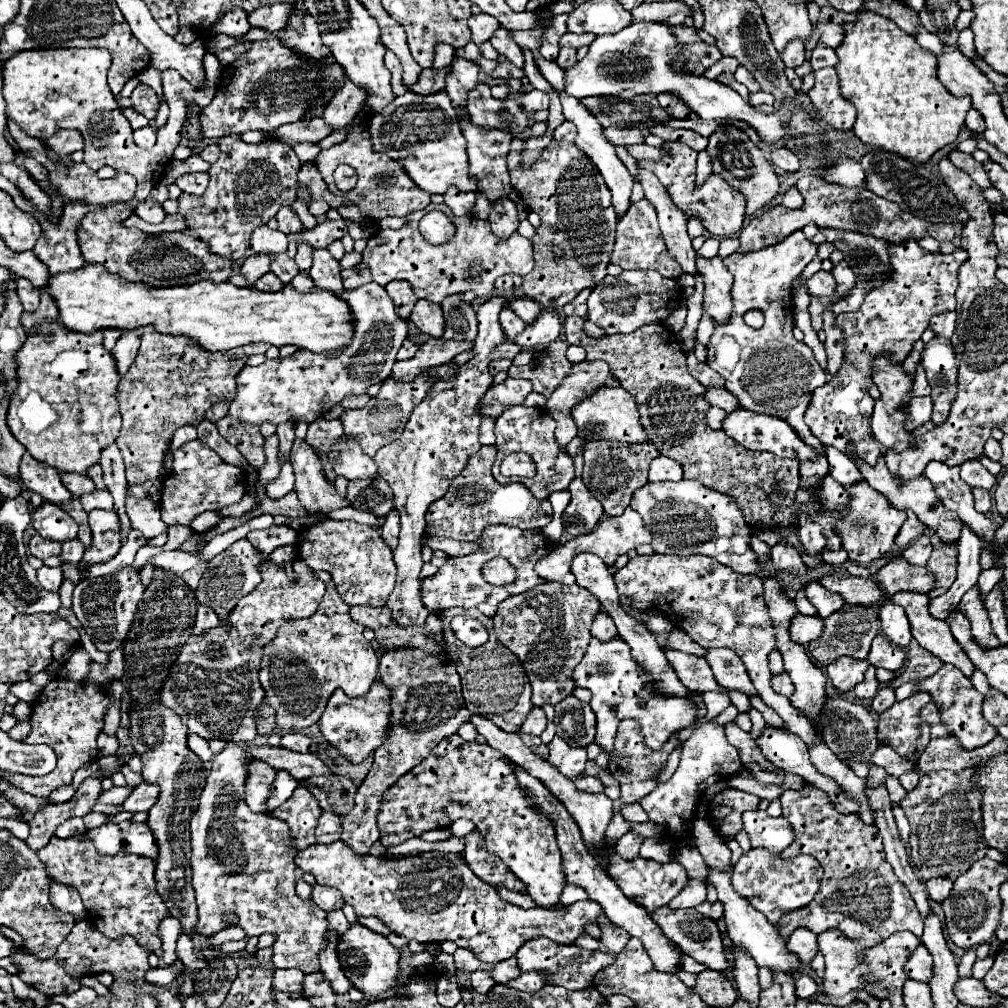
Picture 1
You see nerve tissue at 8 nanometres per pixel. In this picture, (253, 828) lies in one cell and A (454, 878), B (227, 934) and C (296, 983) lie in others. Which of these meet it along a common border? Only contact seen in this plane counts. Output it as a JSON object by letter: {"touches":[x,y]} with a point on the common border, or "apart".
{"A":{"touches":[294,859]},"B":{"touches":[242,928]},"C":{"touches":[290,968]}}

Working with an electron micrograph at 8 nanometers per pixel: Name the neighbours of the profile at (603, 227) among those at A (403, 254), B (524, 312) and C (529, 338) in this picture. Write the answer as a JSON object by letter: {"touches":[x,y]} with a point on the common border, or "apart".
{"A":{"touches":[533,258]},"B":{"touches":[531,298]},"C":{"touches":[551,309]}}

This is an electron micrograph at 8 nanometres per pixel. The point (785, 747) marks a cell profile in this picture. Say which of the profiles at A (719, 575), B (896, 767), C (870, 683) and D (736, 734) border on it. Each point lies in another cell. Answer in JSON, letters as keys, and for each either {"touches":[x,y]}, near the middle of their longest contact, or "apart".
{"A":{"touches":[821,772]},"B":"apart","C":"apart","D":{"touches":[767,758]}}

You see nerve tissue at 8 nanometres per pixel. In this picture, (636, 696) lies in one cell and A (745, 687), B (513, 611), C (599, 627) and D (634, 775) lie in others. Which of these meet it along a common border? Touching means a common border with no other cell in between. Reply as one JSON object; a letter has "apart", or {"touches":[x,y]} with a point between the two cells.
{"A":"apart","B":{"touches":[579,662]},"C":{"touches":[603,640]},"D":{"touches":[640,730]}}

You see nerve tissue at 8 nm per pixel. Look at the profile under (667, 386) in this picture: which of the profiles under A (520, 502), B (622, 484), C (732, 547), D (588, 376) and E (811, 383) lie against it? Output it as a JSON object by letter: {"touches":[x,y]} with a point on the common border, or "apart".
{"A":"apart","B":{"touches":[654,446]},"C":{"touches":[728,494]},"D":{"touches":[601,360]},"E":{"touches":[798,483]}}

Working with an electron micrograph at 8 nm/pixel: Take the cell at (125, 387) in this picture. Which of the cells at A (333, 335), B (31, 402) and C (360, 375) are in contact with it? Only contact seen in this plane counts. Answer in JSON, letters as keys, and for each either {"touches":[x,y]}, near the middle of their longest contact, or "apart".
{"A":{"touches":[191,339]},"B":{"touches":[118,408]},"C":{"touches":[236,385]}}

